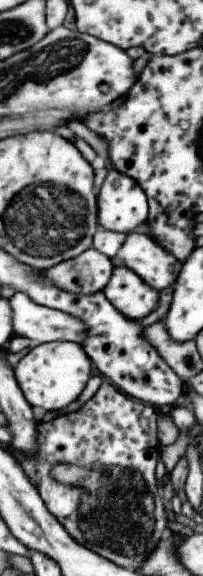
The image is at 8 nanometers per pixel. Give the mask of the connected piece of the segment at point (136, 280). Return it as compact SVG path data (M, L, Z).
M125 265L113 268L111 279L102 292L114 308L134 321L147 317L157 307L160 295L153 286L145 284L141 277Z

